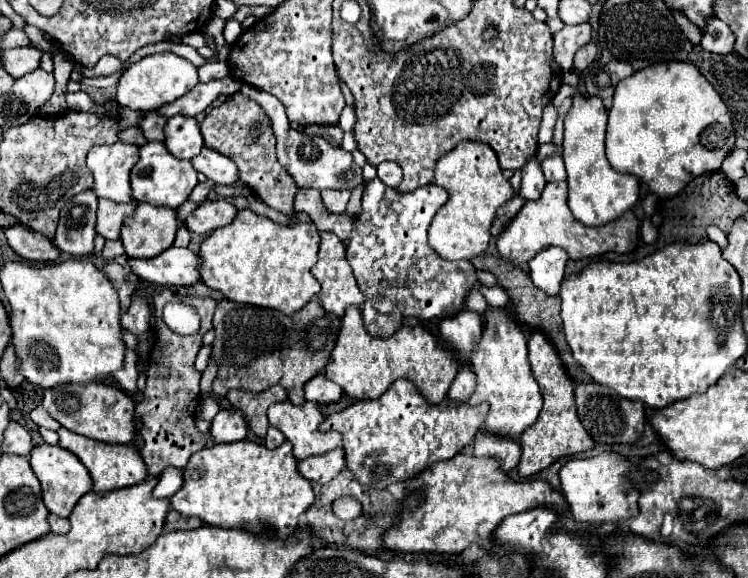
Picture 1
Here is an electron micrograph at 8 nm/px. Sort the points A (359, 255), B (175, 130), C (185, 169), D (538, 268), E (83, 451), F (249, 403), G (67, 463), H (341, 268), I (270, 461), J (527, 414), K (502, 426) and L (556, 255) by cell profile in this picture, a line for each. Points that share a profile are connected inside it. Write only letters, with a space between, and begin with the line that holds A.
A
B
C
D L
E
F
G
H
I
J K

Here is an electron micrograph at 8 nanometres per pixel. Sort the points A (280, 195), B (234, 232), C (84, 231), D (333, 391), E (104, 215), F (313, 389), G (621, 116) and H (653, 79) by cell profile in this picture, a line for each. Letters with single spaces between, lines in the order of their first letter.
A
B
C
D F
E
G H

